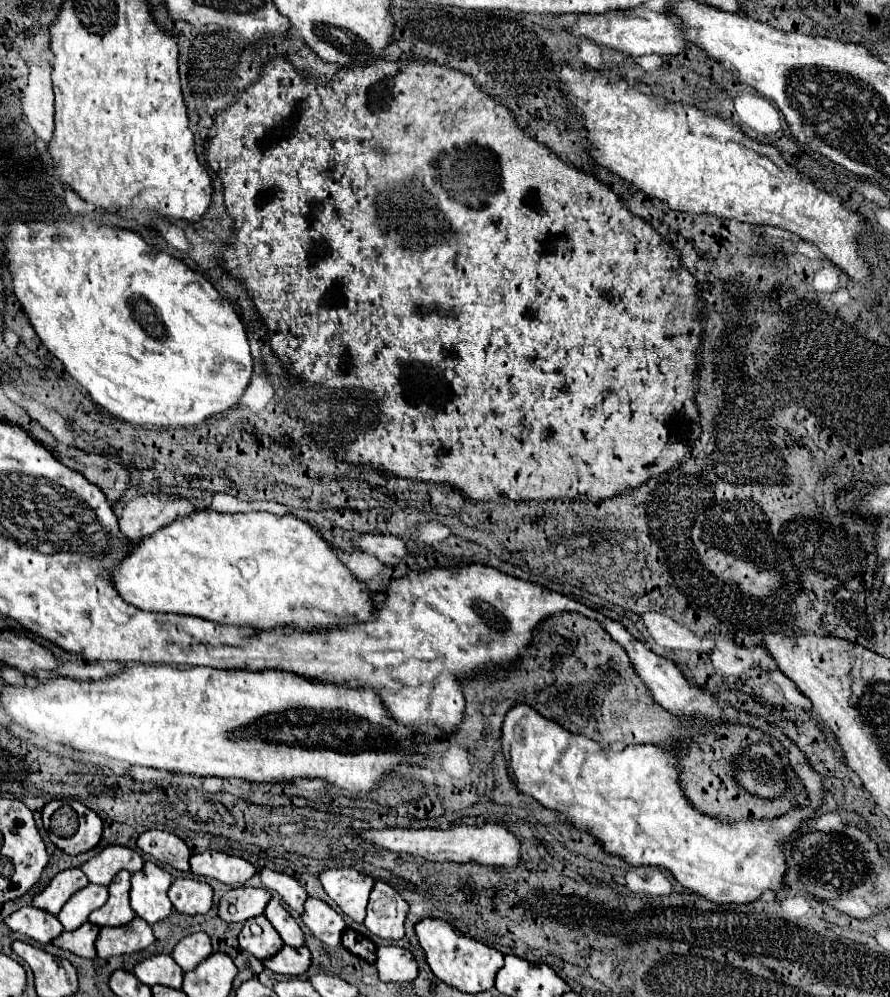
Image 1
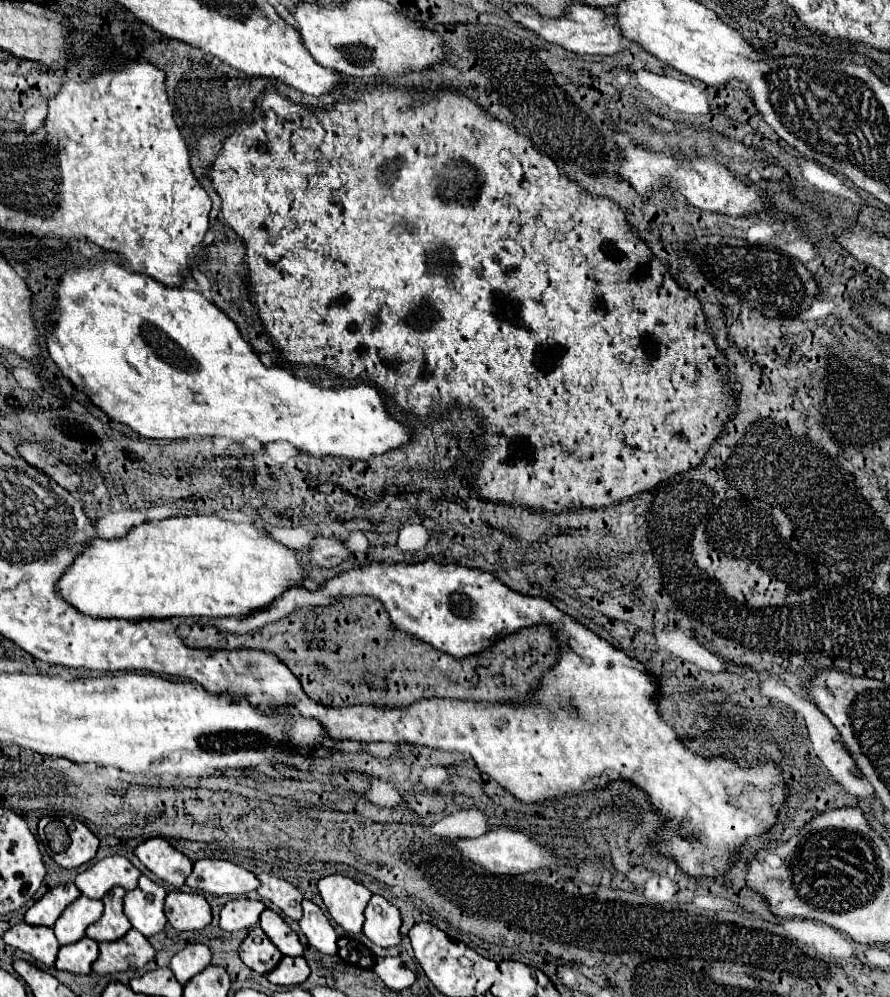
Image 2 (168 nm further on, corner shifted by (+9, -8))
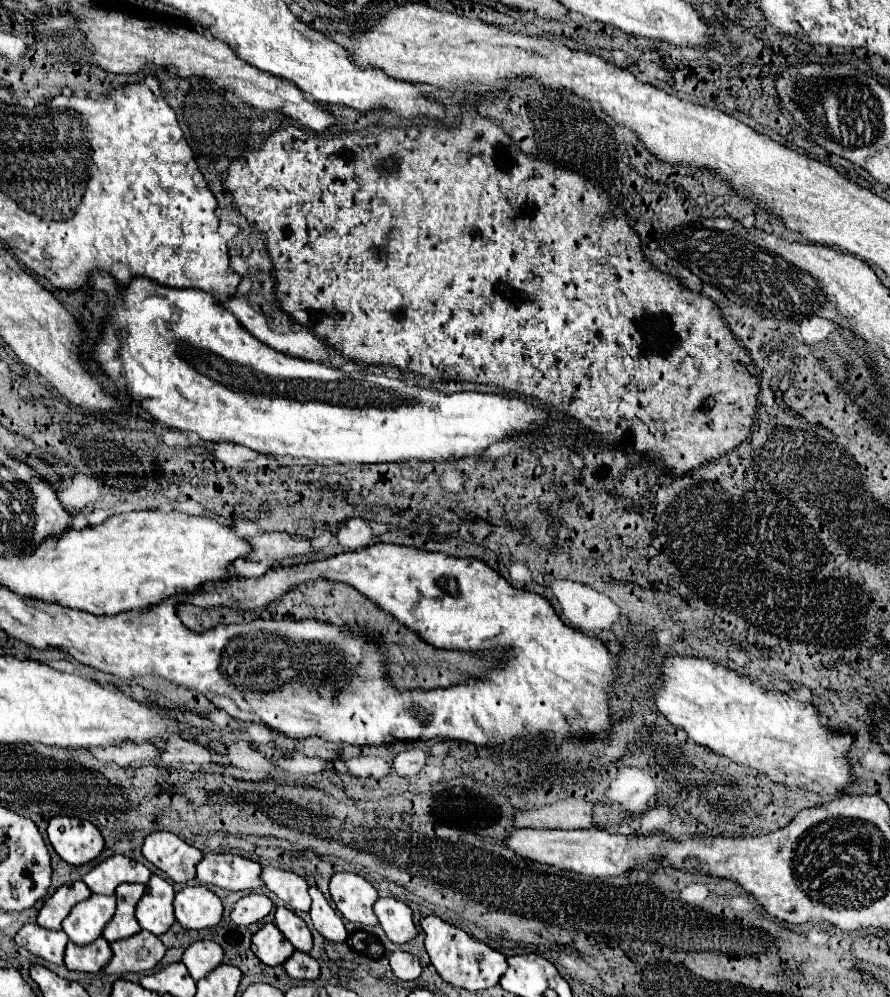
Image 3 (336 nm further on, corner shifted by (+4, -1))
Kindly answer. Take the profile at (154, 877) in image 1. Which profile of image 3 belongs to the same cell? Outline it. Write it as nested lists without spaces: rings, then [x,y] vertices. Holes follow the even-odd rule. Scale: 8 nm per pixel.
[[[153,874],[147,884],[145,896],[137,904],[137,920],[141,928],[149,930],[155,936],[165,934],[175,922],[173,898],[175,898],[173,886],[161,876]]]

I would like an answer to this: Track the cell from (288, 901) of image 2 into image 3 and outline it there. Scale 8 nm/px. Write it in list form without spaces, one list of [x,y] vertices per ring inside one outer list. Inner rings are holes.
[[[265,866],[261,878],[267,890],[271,890],[277,898],[281,898],[287,908],[291,908],[293,912],[309,912],[311,896],[307,892],[305,878],[273,866]]]

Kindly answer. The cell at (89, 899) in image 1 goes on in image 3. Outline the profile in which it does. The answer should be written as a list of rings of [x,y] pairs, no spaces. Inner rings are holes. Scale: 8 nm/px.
[[[91,894],[89,900],[77,904],[77,908],[73,908],[73,912],[65,918],[63,932],[69,936],[71,942],[87,946],[103,934],[113,914],[115,914],[115,896]]]

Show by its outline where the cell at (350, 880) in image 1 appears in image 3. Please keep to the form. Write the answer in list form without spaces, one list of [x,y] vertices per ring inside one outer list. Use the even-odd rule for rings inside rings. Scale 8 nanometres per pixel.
[[[339,872],[331,878],[329,892],[337,910],[357,924],[379,924],[373,904],[377,902],[377,890],[361,876],[351,872]]]

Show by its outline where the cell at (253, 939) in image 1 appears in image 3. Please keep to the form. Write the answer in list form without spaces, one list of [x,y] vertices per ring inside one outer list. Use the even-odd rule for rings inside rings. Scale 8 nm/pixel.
[[[265,924],[253,936],[251,950],[267,966],[279,966],[295,952],[293,944],[279,932],[275,924]]]

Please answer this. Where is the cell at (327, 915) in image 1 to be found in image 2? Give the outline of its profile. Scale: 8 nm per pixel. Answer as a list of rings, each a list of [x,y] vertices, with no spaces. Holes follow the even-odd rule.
[[[304,899],[302,907],[304,907],[304,917],[298,921],[298,925],[300,925],[302,933],[308,937],[308,945],[320,953],[334,955],[338,951],[338,945],[336,945],[338,935],[336,935],[332,923],[322,913],[322,909],[318,905],[314,905],[312,901]]]

